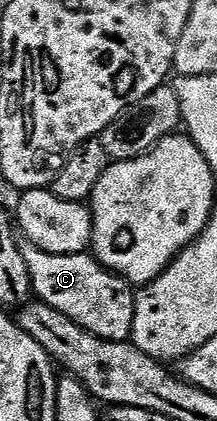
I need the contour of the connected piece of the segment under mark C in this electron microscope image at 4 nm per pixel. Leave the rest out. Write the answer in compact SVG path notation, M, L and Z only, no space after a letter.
M27 240L20 242L23 263L27 263L27 271L31 275L31 283L36 300L55 307L55 311L63 311L67 319L79 323L91 335L102 337L108 341L129 341L133 331L135 315L135 289L118 273L113 273L106 265L98 263L97 258L88 252L72 253L71 255L55 255L35 247L35 243Z

